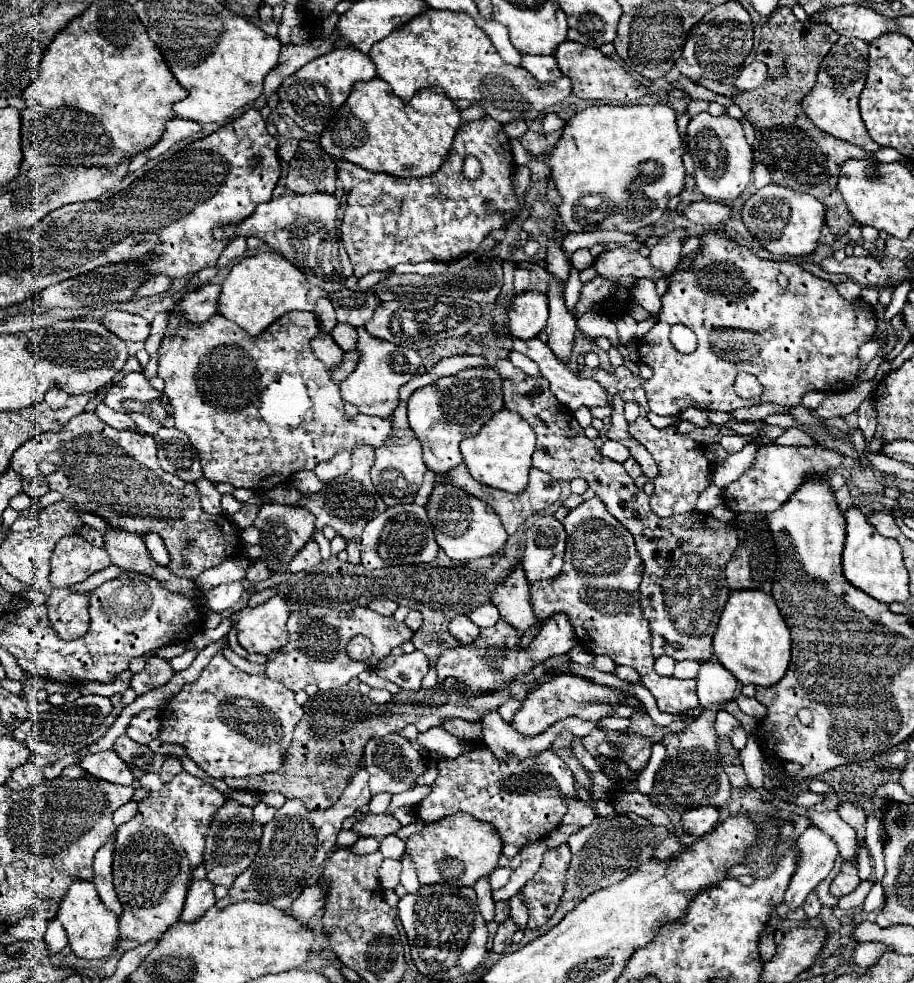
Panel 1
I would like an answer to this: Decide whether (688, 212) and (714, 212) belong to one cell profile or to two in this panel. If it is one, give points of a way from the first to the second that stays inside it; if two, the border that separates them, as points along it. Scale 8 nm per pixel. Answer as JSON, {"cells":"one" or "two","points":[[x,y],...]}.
{"cells":"one","points":[[693,208]]}

